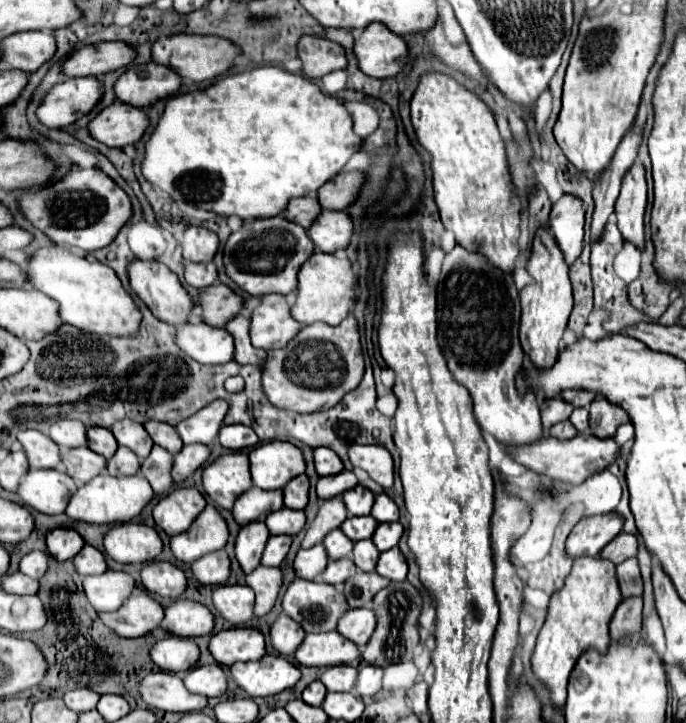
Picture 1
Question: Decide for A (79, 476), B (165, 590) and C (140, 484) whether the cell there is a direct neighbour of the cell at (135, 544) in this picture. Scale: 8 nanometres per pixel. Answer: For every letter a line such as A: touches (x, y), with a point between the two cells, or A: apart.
A: apart
B: touches (148, 562)
C: touches (124, 522)

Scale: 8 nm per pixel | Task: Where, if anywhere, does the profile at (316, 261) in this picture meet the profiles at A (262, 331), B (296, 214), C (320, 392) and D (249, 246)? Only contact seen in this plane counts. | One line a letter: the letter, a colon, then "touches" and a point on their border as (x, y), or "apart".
A: touches (293, 316)
B: apart
C: touches (326, 322)
D: touches (300, 268)

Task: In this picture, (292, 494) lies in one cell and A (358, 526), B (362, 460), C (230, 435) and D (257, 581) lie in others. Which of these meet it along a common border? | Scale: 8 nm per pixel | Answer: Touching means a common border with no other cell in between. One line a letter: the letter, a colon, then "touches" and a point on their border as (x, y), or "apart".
A: apart
B: apart
C: apart
D: apart

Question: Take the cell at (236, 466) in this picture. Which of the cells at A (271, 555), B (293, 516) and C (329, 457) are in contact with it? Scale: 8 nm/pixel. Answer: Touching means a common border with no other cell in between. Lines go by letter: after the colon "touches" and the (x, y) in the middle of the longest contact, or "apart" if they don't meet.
A: apart
B: apart
C: apart

